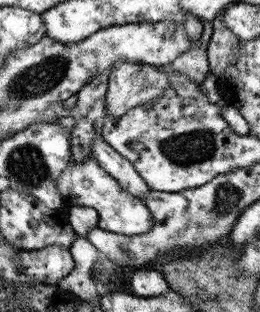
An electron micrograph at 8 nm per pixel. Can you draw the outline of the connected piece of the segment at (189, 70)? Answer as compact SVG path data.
M202 18L200 22L204 26L204 31L200 38L202 45L199 48L189 48L188 51L185 51L172 63L168 64L168 69L177 71L198 84L204 81L204 78L210 71L209 61L207 60L207 46L213 32L211 21Z

